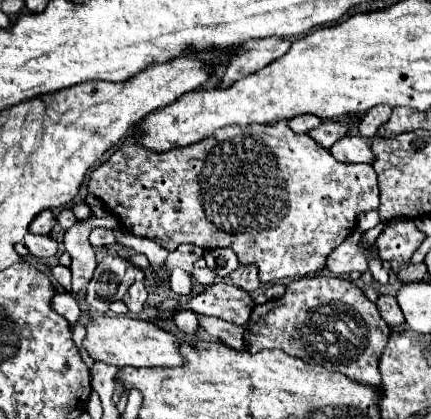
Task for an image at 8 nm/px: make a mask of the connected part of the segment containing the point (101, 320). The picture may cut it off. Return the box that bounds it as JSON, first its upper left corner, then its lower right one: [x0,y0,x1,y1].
[83,315,183,367]

